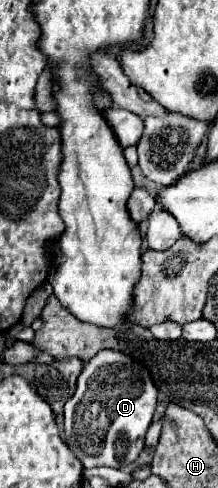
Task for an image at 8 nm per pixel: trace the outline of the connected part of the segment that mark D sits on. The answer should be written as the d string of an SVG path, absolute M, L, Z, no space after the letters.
M100 350L78 378L74 396L64 406L64 438L84 468L132 464L144 448L144 436L156 410L156 386L148 370L130 356L114 350Z

